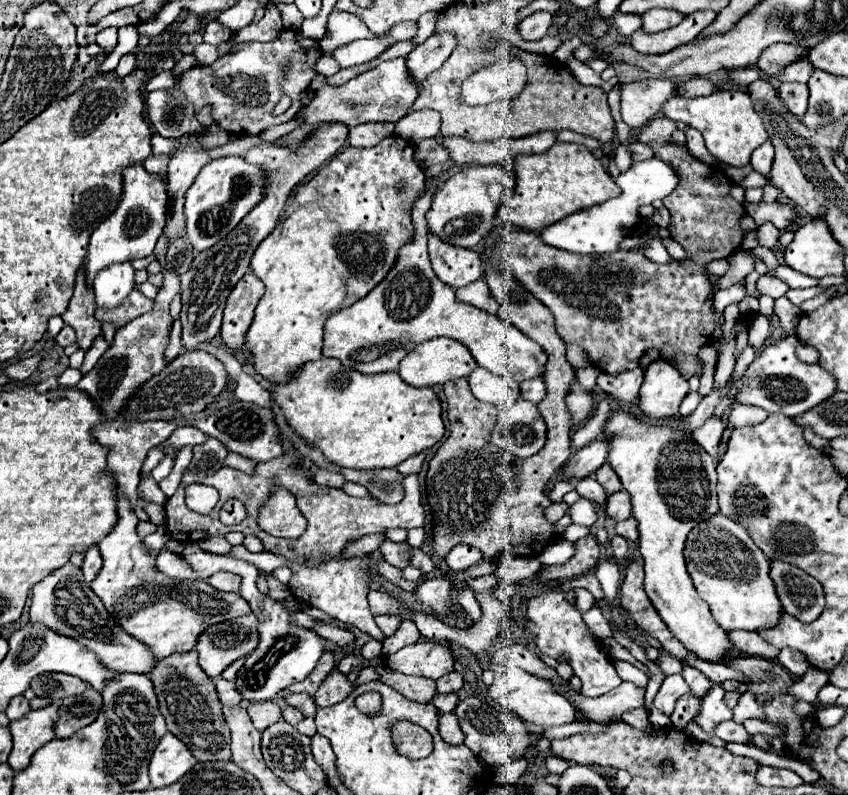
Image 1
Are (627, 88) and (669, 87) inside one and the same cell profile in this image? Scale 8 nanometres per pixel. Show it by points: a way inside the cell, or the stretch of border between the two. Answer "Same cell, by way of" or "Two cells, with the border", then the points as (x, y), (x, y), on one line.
Same cell, by way of (655, 93)

